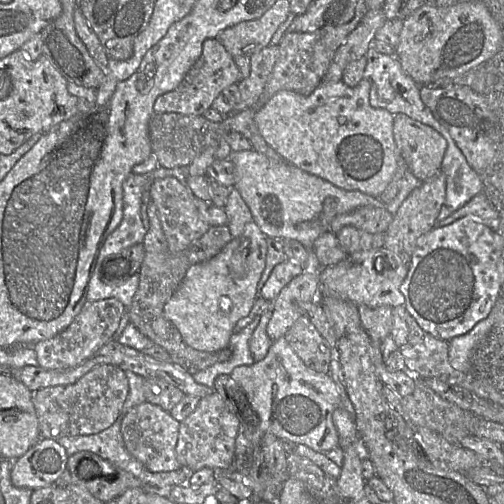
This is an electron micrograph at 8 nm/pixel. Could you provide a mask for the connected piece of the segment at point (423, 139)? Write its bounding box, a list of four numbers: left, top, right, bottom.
[393,113,447,182]

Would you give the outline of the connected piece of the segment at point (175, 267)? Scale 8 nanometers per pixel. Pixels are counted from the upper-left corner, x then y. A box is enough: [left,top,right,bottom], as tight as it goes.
[128,201,233,375]

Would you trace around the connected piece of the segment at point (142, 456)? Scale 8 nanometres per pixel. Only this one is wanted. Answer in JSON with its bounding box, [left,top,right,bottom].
[121,402,182,472]

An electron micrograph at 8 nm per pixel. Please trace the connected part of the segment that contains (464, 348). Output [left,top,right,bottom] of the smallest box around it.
[448,312,494,373]

